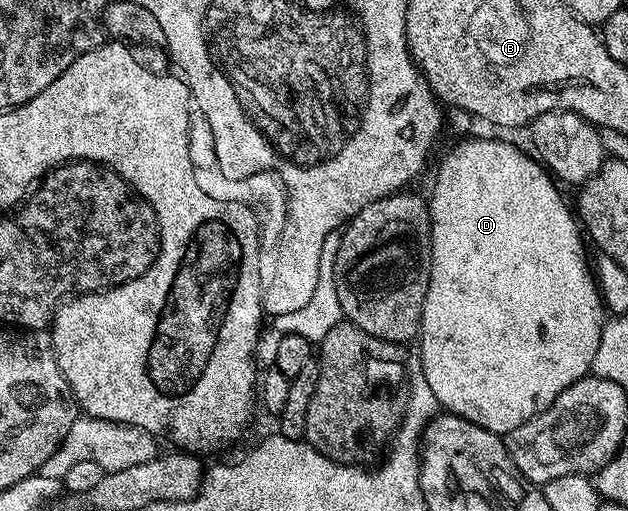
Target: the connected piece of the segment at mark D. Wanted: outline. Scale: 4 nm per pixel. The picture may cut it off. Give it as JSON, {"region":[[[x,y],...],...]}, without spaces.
{"region":[[[473,136],[470,140],[461,140],[442,158],[441,165],[437,168],[437,177],[433,180],[433,193],[428,193],[427,196],[431,222],[431,270],[419,333],[423,371],[432,393],[446,413],[467,418],[467,422],[475,422],[475,426],[483,426],[483,430],[498,434],[508,434],[523,426],[523,422],[547,410],[547,406],[551,406],[551,402],[555,402],[555,398],[559,398],[559,394],[563,394],[567,386],[590,375],[595,350],[599,346],[601,326],[607,316],[590,261],[589,264],[585,261],[586,241],[583,239],[578,217],[570,205],[569,208],[565,205],[554,177],[526,152],[505,140],[492,140],[489,136]]]}

